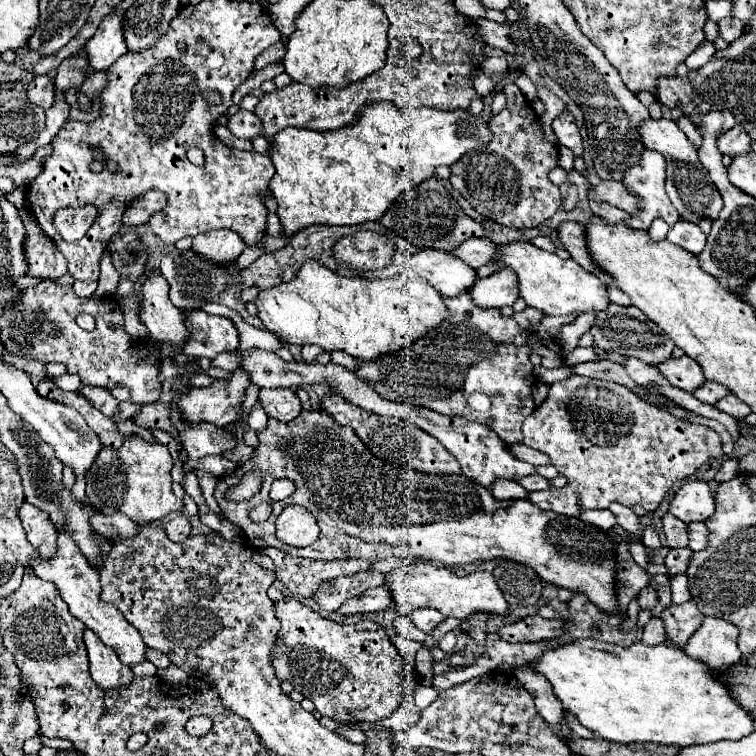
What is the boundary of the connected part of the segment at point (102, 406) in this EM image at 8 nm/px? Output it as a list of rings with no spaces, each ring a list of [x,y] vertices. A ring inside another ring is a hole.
[[[80,386],[80,390],[102,414],[106,414],[110,420],[114,420],[114,416],[120,412],[120,402],[112,396],[112,390],[108,388],[100,388],[100,386]]]

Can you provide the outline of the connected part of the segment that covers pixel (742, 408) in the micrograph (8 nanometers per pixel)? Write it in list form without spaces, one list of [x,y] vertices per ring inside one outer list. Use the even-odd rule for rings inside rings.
[[[728,394],[728,396],[724,396],[722,400],[718,400],[718,402],[716,402],[716,408],[722,410],[722,412],[726,412],[726,414],[730,414],[730,416],[734,416],[734,418],[738,418],[738,420],[742,420],[742,418],[746,418],[746,416],[750,414],[748,404],[744,404],[744,402],[742,402],[740,398],[736,398],[734,394]]]

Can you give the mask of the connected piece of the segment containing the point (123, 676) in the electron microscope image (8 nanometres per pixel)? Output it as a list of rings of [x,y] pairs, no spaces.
[[[88,628],[84,630],[84,642],[88,648],[88,660],[90,660],[90,676],[96,682],[98,688],[120,688],[120,686],[130,686],[132,684],[132,670],[124,666],[116,652],[108,646],[102,644],[102,640],[90,632]]]

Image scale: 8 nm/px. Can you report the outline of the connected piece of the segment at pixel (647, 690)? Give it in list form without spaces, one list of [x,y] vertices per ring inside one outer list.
[[[580,638],[570,644],[546,648],[536,658],[536,662],[526,666],[546,676],[546,680],[552,684],[554,696],[564,704],[564,710],[572,712],[582,726],[608,742],[654,742],[686,748],[718,740],[740,740],[754,730],[748,712],[744,712],[744,708],[740,708],[740,704],[730,698],[728,690],[718,680],[714,680],[712,668],[692,660],[684,654],[684,650],[674,648],[672,644],[646,646],[642,642],[634,642],[632,646],[622,648],[590,638]]]

